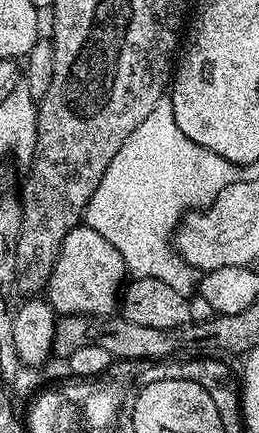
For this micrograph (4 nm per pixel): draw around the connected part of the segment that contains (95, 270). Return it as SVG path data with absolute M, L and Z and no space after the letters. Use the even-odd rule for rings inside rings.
M81 223L69 231L61 243L57 263L53 263L53 271L47 280L45 300L56 314L65 317L82 313L96 319L110 317L119 308L121 290L128 277L121 251L117 251L109 239L104 239L87 224Z

